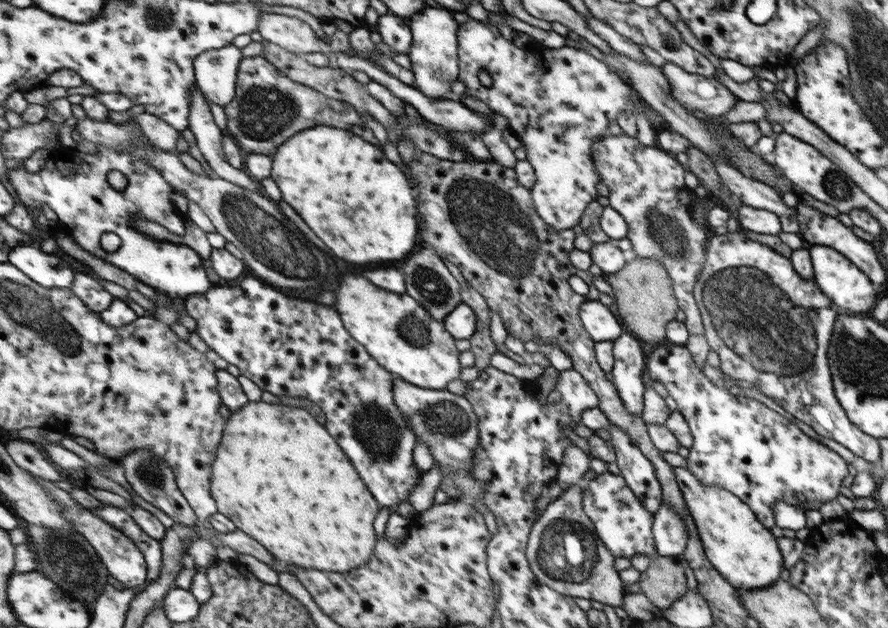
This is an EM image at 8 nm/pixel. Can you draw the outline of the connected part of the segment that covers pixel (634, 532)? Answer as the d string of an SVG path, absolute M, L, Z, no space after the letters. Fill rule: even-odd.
M611 469L585 481L582 504L583 511L594 524L596 534L612 556L628 559L636 554L651 558L658 556L655 538L652 538L652 511L648 511L639 497L630 492L630 486L617 470Z

